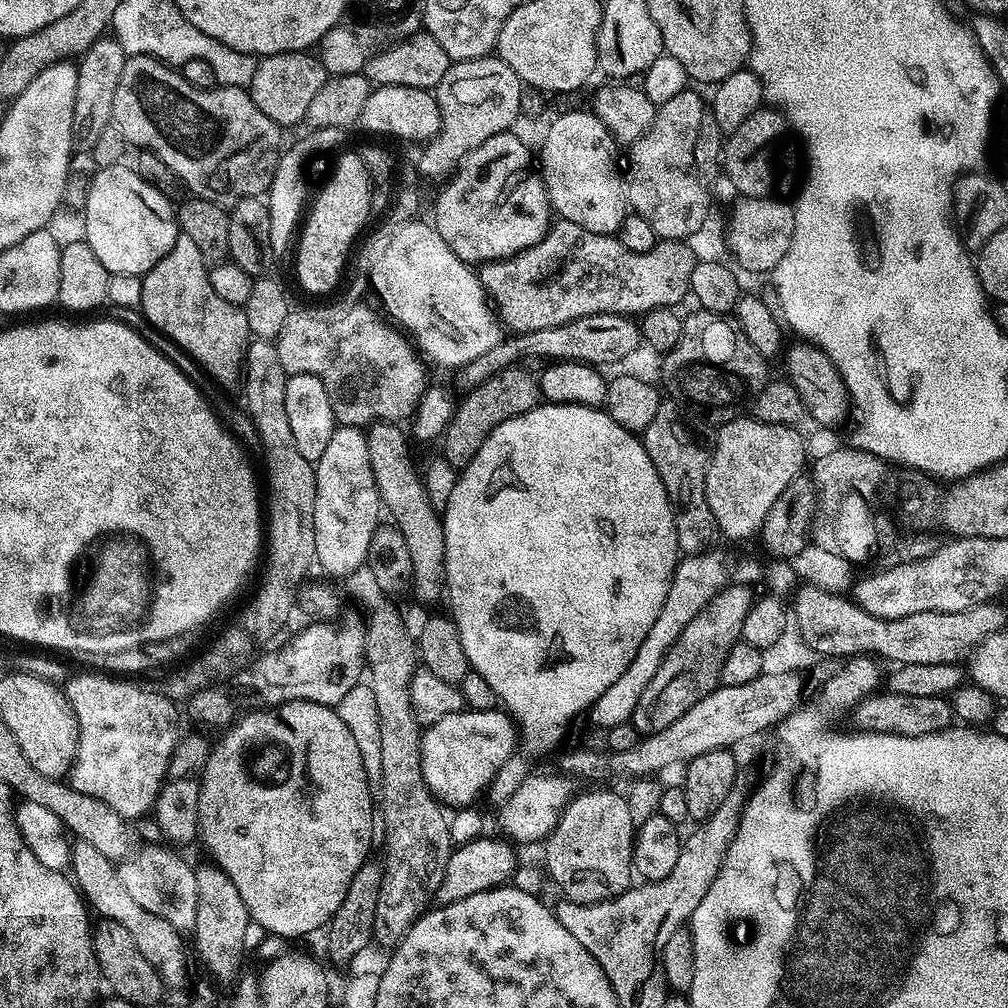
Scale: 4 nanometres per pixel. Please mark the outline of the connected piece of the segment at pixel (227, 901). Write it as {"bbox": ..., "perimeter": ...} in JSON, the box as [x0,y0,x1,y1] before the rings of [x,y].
{"bbox":[194,862,250,985],"perimeter":[[[215,862],[195,865],[198,882],[198,918],[194,929],[196,936],[196,952],[200,960],[221,980],[231,985],[241,975],[240,967],[244,964],[246,926],[250,921],[246,902],[242,902],[242,894],[238,894],[238,886],[230,882],[230,878]]]}

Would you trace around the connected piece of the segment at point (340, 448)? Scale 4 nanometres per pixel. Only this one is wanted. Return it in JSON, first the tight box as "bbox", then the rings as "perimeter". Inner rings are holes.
{"bbox":[314,426,382,578],"perimeter":[[[337,426],[326,446],[322,458],[315,461],[316,493],[314,494],[314,550],[316,564],[324,567],[329,577],[348,578],[351,572],[365,567],[370,550],[370,538],[381,527],[382,501],[374,480],[374,466],[370,464],[370,446],[366,446],[366,435],[356,426]]]}

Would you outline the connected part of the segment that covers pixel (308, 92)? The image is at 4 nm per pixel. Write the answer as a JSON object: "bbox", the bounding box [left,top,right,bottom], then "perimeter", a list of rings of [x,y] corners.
{"bbox":[250,51,329,126],"perimeter":[[[311,51],[262,56],[256,61],[250,95],[254,106],[258,106],[258,110],[262,110],[266,118],[281,126],[287,126],[296,124],[299,120],[303,121],[307,117],[310,102],[314,102],[314,96],[318,94],[318,90],[322,90],[328,79],[329,74],[322,66],[319,55]]]}

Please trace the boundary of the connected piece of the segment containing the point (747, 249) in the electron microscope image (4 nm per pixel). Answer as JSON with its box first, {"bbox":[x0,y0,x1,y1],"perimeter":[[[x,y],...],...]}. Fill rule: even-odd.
{"bbox":[726,196,796,273],"perimeter":[[[763,196],[762,198],[740,198],[735,201],[736,210],[732,223],[730,220],[726,226],[727,247],[730,249],[731,255],[736,255],[737,262],[748,272],[771,273],[772,269],[778,266],[778,262],[782,262],[786,250],[792,248],[796,226],[796,209],[789,201],[787,204],[786,201],[780,199]]]}

